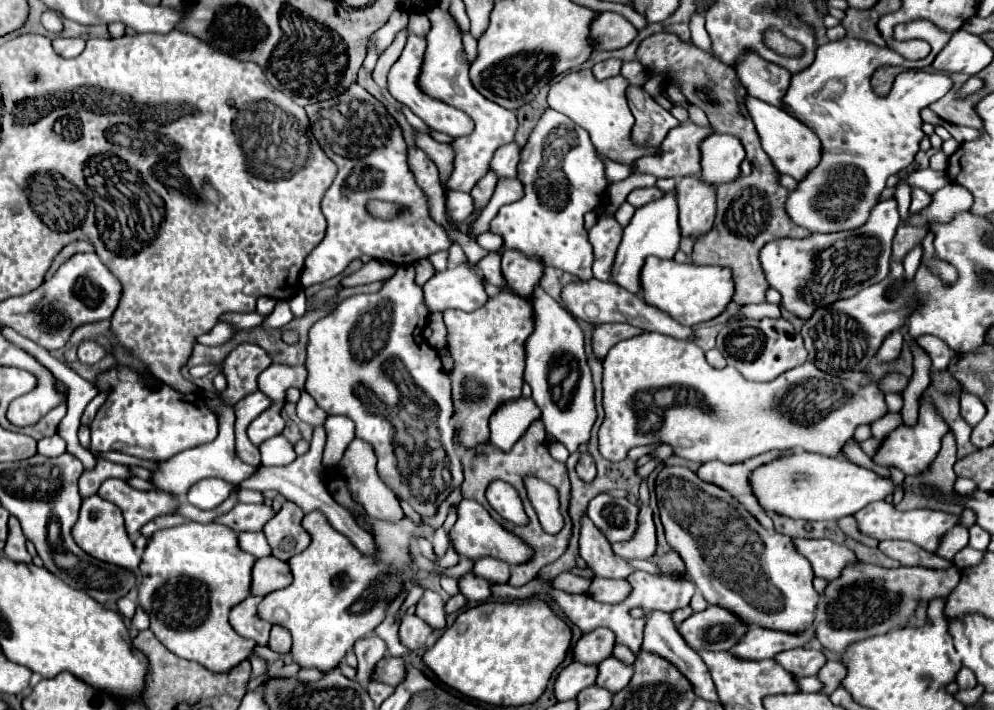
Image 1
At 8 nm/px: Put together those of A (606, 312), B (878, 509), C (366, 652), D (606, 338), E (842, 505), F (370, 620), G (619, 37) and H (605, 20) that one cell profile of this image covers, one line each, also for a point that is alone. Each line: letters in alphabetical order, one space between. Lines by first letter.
A
B
C
D
E
F
G H

